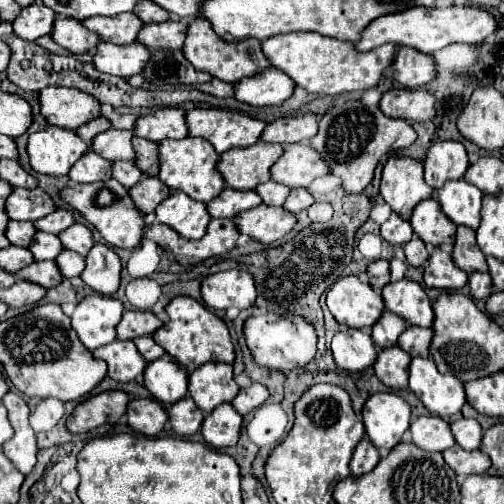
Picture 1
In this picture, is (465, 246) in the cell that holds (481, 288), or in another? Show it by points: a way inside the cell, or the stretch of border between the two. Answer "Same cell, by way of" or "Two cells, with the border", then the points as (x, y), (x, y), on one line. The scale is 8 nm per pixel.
Two cells, with the border (469, 275), (472, 272), (477, 271), (489, 272)

